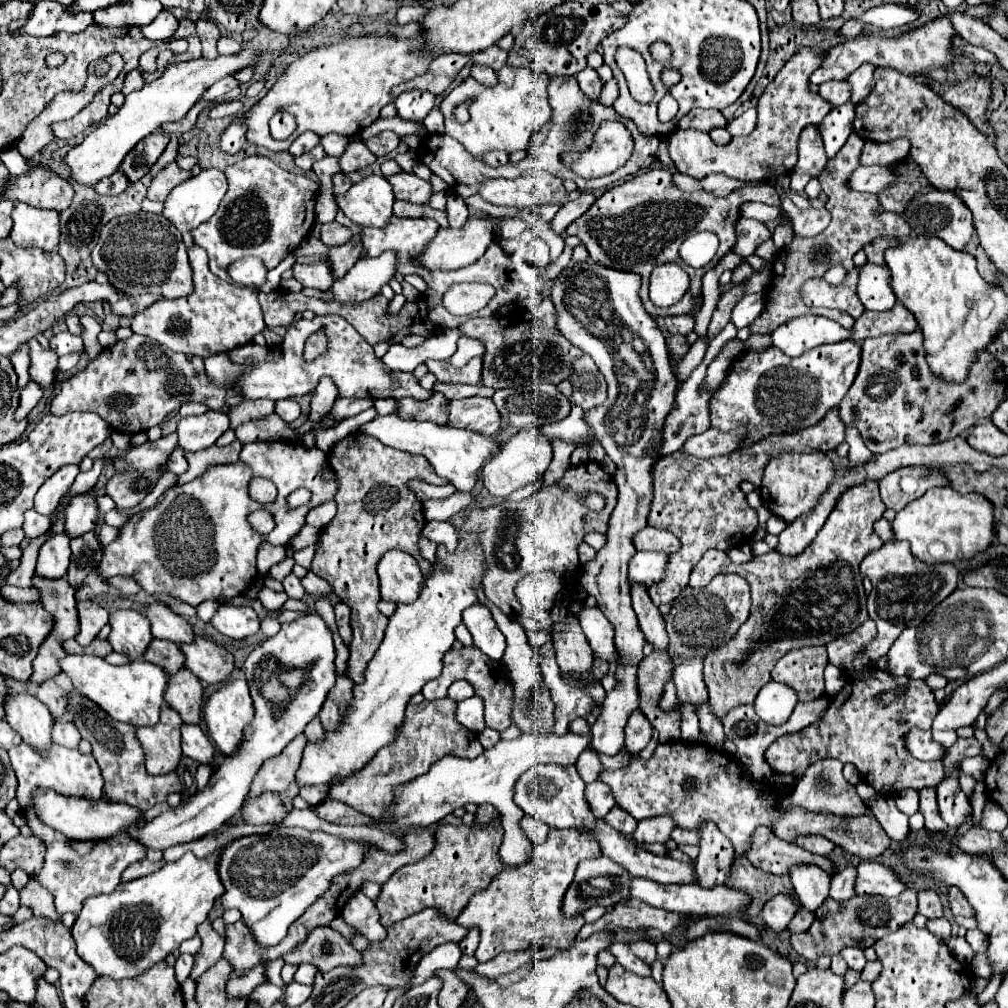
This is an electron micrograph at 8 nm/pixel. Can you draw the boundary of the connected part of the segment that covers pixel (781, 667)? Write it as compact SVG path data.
M809 647L801 651L791 651L785 655L775 669L771 679L791 687L799 701L813 701L823 697L823 669L827 665L825 647Z

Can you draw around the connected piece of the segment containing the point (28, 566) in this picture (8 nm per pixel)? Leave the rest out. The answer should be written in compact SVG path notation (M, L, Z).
M51 529L47 533L43 533L41 537L35 537L23 551L23 557L21 557L21 565L7 577L7 583L11 585L17 585L17 587L23 587L23 589L29 589L33 583L31 583L31 577L35 573L35 563L37 563L37 553L39 553L39 547L43 545L43 541L47 539L47 535L51 533Z

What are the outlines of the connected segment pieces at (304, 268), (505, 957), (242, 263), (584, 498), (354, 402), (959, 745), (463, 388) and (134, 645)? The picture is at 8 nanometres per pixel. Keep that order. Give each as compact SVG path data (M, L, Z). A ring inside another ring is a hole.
M311 263L311 265L293 265L295 279L303 287L315 287L315 289L329 289L333 285L333 273L327 263Z
M513 951L513 953L501 953L497 957L493 957L491 961L485 961L485 963L479 963L475 967L475 971L479 975L485 975L487 979L495 981L495 977L499 975L505 975L509 971L515 971L517 967L521 967L523 963L531 961L531 953L529 951Z
M253 257L237 259L235 263L229 265L227 273L239 285L257 285L257 283L263 283L265 275L267 275L265 265L261 263L261 259L253 259Z
M585 493L581 495L581 503L591 511L601 511L605 507L605 497L599 493L589 493L589 495Z
M339 397L333 405L333 415L337 415L337 419L347 419L347 417L353 417L357 413L361 413L363 409L369 409L373 407L375 399L371 397L365 397L365 399L345 399L345 397Z
M957 739L951 749L949 749L949 755L943 759L943 767L945 767L945 777L947 773L959 765L961 759L965 757L975 757L981 753L981 743L971 743L971 739Z
M435 383L433 391L439 391L445 395L445 399L453 401L453 399L465 399L465 397L473 397L479 393L487 393L487 397L493 397L493 389L483 387L483 385L459 385L459 383Z
M115 611L109 617L109 625L109 643L113 651L131 659L139 659L153 639L149 621L137 611Z

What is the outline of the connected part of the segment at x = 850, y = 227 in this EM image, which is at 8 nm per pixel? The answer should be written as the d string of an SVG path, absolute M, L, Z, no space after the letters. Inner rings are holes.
M853 133L847 139L847 143L841 147L841 151L833 159L829 159L825 169L821 171L819 181L822 191L829 195L827 211L831 213L831 223L817 237L805 239L805 237L793 235L793 241L781 249L781 253L777 255L777 261L775 261L775 267L773 267L773 279L771 279L771 287L769 287L769 295L767 295L767 303L763 307L763 313L749 325L749 331L753 335L769 335L783 321L797 317L797 315L807 314L826 316L838 321L844 328L852 329L855 320L845 312L837 309L807 307L799 297L801 285L811 277L823 277L825 271L837 263L843 265L847 271L851 271L853 255L865 243L873 241L877 235L907 237L911 233L909 225L905 223L905 219L901 215L893 215L893 213L885 213L885 211L881 215L875 215L875 209L879 209L879 203L877 203L877 197L873 193L857 193L857 191L849 191L849 187L845 187L845 177L851 175L851 171L859 165L861 149L863 149L863 139L857 133Z

